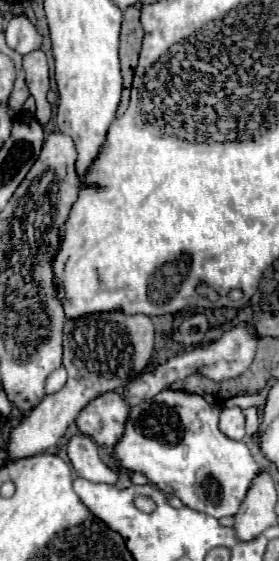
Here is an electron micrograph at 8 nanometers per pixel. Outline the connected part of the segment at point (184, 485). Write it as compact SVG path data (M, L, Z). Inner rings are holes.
M164 389L156 397L132 407L126 421L126 433L114 447L114 457L120 467L126 471L144 473L160 491L178 497L190 509L208 513L216 519L236 515L252 485L252 479L260 473L260 467L242 441L232 441L218 429L218 415L220 405L206 403L200 395Z

